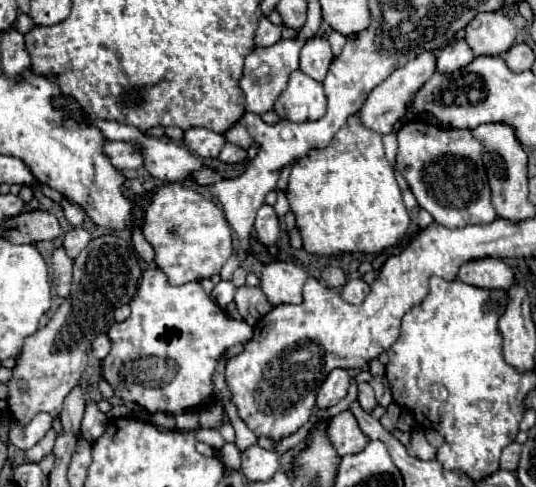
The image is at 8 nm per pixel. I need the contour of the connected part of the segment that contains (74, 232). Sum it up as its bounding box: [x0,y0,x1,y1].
[64,227,90,259]

